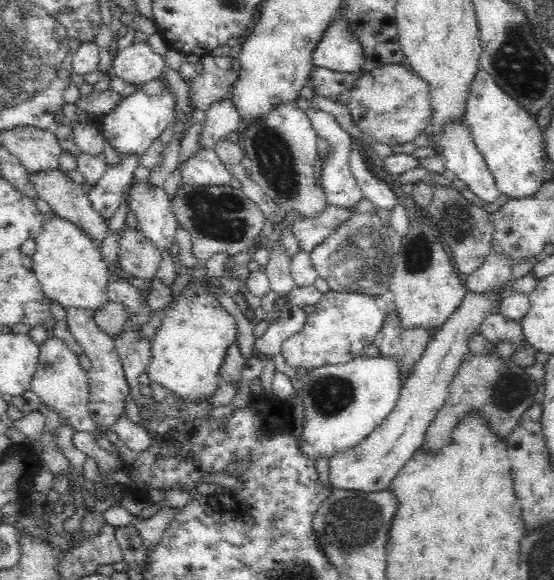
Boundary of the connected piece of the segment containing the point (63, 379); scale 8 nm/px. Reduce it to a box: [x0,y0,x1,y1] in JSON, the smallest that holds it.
[31,336,134,479]

